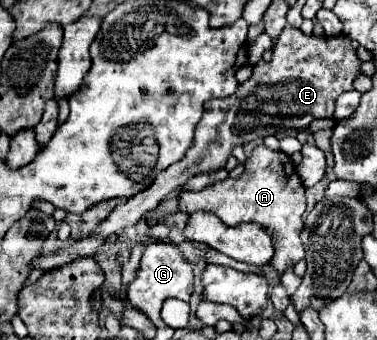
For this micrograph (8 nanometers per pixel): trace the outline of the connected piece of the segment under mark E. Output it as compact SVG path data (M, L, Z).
M285 27L273 47L273 59L269 63L259 61L253 67L251 79L241 83L231 97L213 99L205 103L205 115L197 125L193 147L189 147L189 151L181 161L161 171L151 187L119 203L111 211L111 215L95 227L91 235L67 247L61 247L49 255L41 255L33 259L31 269L53 271L57 267L73 263L75 259L97 255L101 243L109 235L135 225L147 211L153 211L169 193L179 191L189 177L209 169L217 171L225 167L227 157L231 155L233 147L239 143L245 145L257 137L267 137L275 133L275 129L279 127L305 129L305 125L309 125L315 119L333 119L335 101L341 93L353 89L353 79L359 75L359 65L361 61L357 59L349 37L345 35L313 37L313 35L303 35L299 29Z

